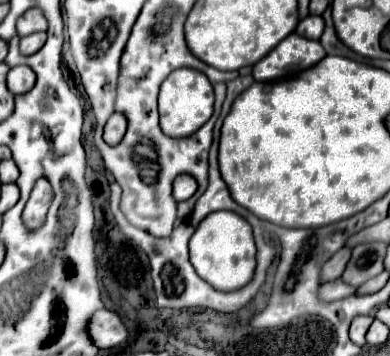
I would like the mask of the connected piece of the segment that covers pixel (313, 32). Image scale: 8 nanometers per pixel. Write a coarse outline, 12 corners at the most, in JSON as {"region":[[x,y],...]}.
{"region":[[322,16],[300,20],[296,34],[318,40],[324,32]]}

